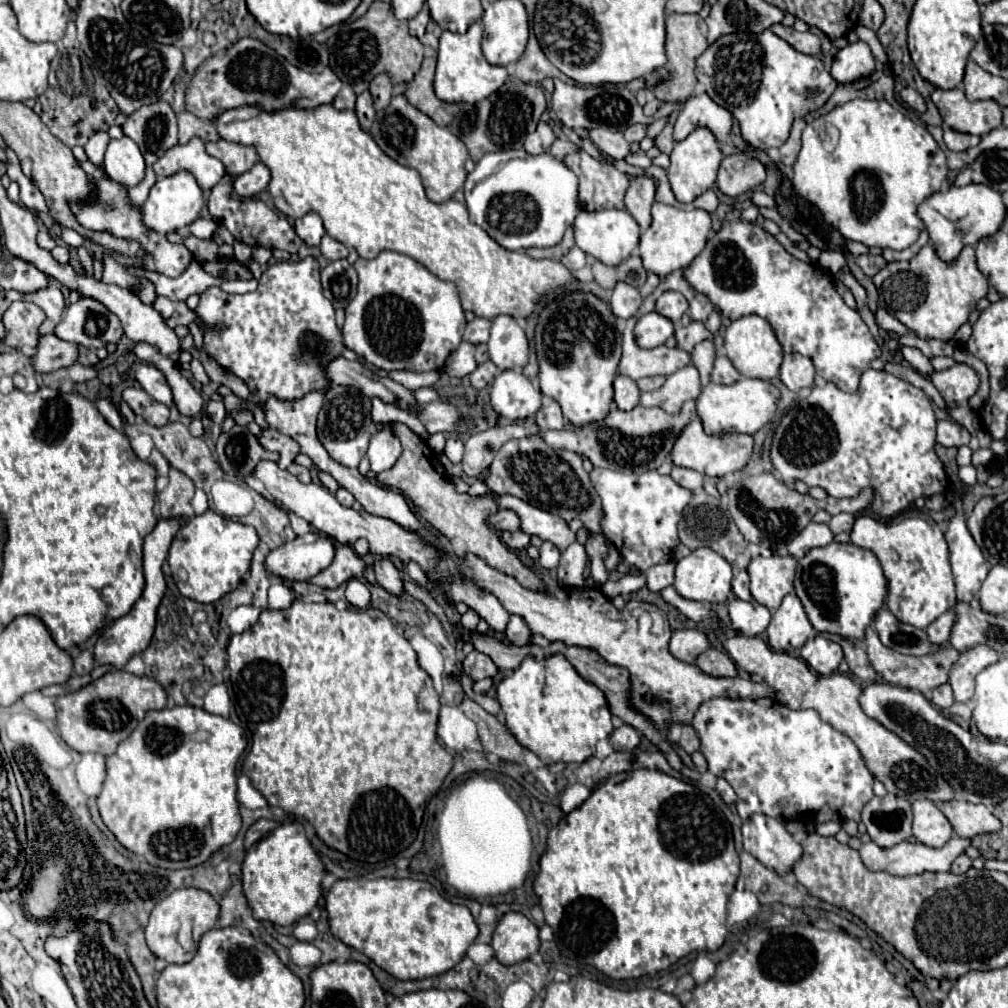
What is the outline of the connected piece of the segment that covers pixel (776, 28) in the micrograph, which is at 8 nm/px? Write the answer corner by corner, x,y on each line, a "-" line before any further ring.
773,24
771,32
775,32
779,38
783,38
785,42
789,42
795,50
803,52
803,54
811,54
817,56
821,52
821,38
813,32
797,32
795,28
787,28
783,24

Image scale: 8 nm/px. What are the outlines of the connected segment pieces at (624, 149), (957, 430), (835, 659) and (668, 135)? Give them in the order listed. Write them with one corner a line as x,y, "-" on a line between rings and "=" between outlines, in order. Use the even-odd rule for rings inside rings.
595,128
589,132
593,144
607,156
615,158
615,160
623,160
625,156
631,154
629,150
629,142
625,140
625,136
621,132
609,130
609,128
=
941,420
937,424
937,442
945,448
959,448
969,444
969,432
967,428
963,428
961,424
953,422
953,420
=
815,636
813,640
807,640
799,656
819,674
833,674
839,662
843,660
841,646
823,636
=
667,124
667,126
663,128
663,132
655,138
655,146
657,146
663,154
671,154
673,144
675,144
675,140
673,140
673,124

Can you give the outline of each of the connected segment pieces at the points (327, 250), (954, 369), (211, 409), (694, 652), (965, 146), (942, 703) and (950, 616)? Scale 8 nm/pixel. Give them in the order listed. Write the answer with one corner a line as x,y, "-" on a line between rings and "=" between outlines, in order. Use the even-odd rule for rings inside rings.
323,236
321,244
319,244
319,250
321,250
321,254
323,254
327,260
347,258
347,254
349,254
349,250
347,250
345,244
341,244
341,242
337,242
337,240
329,238
329,236
=
953,364
947,370
933,372
931,382
947,404
965,404
979,388
979,376
967,364
=
209,400
205,406
205,412
211,418
211,422
215,422
215,424
223,424
223,420
227,416
227,410
221,400
=
685,628
685,630
675,630
671,636
669,652
687,664
693,664
701,652
709,648
709,640
701,630
695,628
=
947,124
943,126
943,140
947,144
949,150
953,152
965,152
971,148
971,134
963,134
963,132
957,132
953,128
949,128
=
943,684
943,686
935,688
935,690
933,690
933,698
931,698
931,702
933,702
935,706
947,710
947,708
955,702
953,692
951,692
951,686
949,686
949,684
=
949,610
949,612
941,614
933,624
929,624
927,626
927,634
929,634
931,642
947,642
949,640
949,632
951,632
955,620
957,620
955,610

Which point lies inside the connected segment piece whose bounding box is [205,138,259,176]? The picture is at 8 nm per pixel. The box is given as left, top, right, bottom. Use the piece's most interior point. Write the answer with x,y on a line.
238,159

